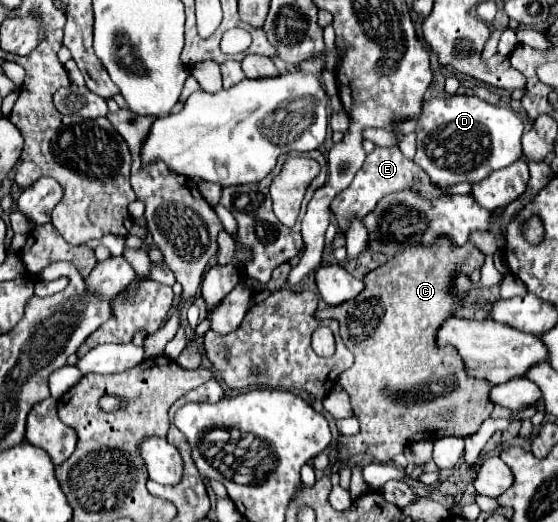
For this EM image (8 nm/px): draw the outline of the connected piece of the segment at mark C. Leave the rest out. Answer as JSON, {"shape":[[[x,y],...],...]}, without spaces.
{"shape":[[[441,239],[435,247],[409,247],[401,255],[395,255],[385,265],[369,271],[363,279],[365,289],[353,299],[345,301],[343,305],[327,307],[325,311],[317,311],[319,317],[333,317],[341,325],[341,339],[355,355],[355,363],[349,371],[341,373],[337,383],[347,391],[351,399],[353,415],[361,423],[361,431],[353,437],[339,437],[337,453],[339,457],[355,457],[355,455],[371,455],[381,463],[389,463],[395,455],[403,453],[403,447],[421,441],[421,439],[435,439],[445,435],[467,437],[479,431],[481,423],[491,415],[493,403],[489,403],[489,383],[471,379],[465,369],[463,361],[453,351],[453,347],[437,347],[433,343],[435,329],[453,315],[457,301],[463,295],[455,295],[449,291],[451,277],[457,269],[463,273],[471,273],[481,269],[485,263],[485,255],[473,245],[465,243],[463,247],[453,247],[449,239]]]}

